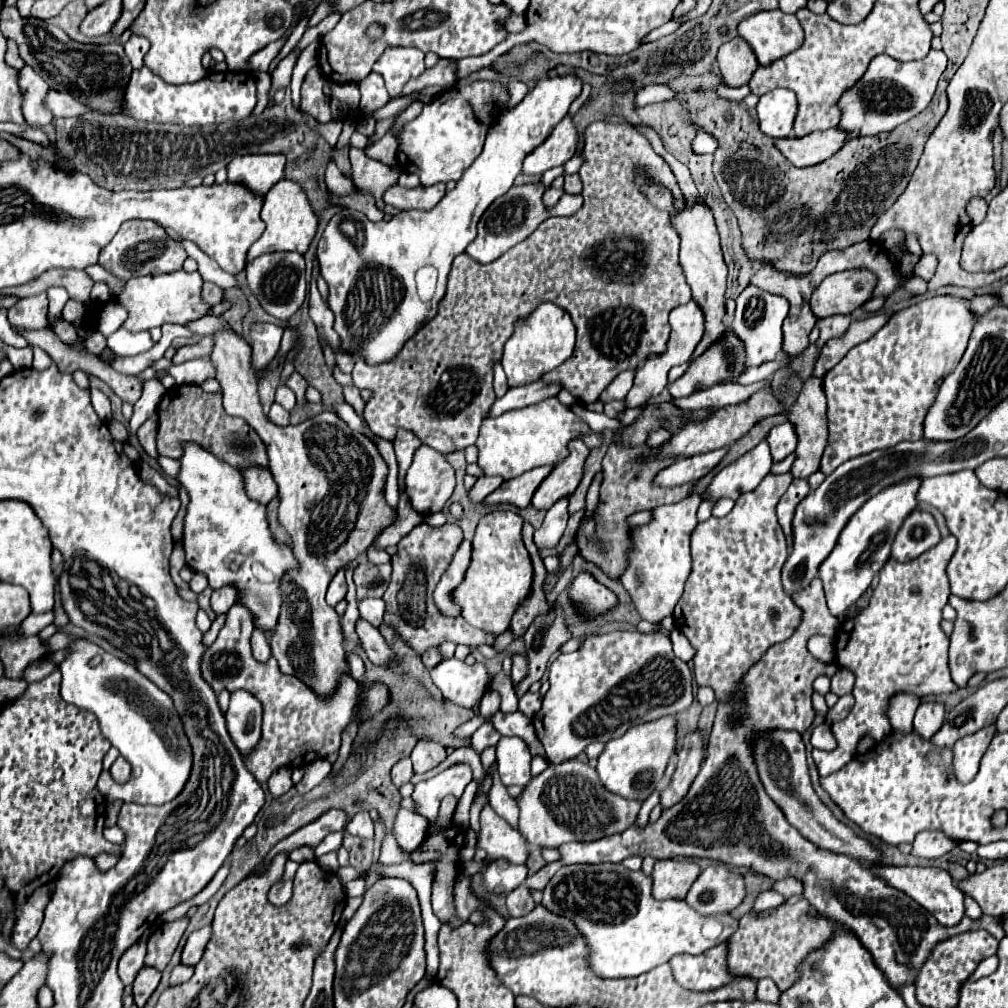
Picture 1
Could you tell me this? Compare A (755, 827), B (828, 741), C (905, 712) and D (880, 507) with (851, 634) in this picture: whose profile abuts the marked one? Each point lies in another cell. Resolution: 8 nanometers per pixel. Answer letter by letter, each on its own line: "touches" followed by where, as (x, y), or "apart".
A: touches (837, 629)
B: touches (834, 738)
C: touches (893, 697)
D: touches (884, 565)

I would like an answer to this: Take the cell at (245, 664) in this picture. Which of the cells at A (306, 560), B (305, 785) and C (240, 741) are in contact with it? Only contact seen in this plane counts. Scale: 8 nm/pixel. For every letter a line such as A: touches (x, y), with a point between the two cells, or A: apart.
A: touches (307, 684)
B: touches (313, 760)
C: touches (261, 716)

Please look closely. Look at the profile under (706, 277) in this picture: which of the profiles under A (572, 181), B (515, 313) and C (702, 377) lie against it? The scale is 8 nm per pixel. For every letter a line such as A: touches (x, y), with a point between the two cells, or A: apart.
A: apart
B: touches (679, 257)
C: touches (710, 346)

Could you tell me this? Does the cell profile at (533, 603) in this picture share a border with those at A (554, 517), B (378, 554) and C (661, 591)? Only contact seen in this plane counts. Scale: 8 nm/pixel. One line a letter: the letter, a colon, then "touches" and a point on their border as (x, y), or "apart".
A: touches (534, 541)
B: apart
C: apart

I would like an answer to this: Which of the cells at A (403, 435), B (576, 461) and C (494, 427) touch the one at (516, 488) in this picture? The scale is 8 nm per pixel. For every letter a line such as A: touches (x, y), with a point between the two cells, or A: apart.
A: apart
B: touches (540, 484)
C: touches (529, 471)

